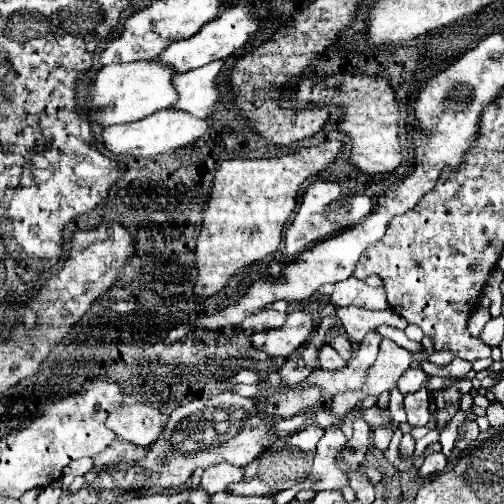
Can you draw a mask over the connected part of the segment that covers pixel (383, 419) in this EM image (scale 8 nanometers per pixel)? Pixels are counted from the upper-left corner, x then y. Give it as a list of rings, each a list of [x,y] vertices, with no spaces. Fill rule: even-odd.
[[[373,406],[373,408],[363,410],[363,420],[365,420],[365,422],[371,426],[371,428],[379,428],[379,426],[389,424],[393,418],[391,418],[389,410],[379,408],[379,406]]]

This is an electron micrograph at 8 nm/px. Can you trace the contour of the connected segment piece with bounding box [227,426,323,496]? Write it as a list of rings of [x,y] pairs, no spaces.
[[[307,426],[301,432],[295,432],[283,440],[277,440],[273,444],[273,456],[257,456],[251,464],[245,466],[243,480],[227,486],[227,492],[229,494],[241,494],[243,492],[243,496],[255,496],[255,494],[269,496],[269,494],[283,492],[295,484],[299,484],[311,472],[313,458],[315,458],[315,446],[317,446],[321,436],[323,436],[323,428]]]

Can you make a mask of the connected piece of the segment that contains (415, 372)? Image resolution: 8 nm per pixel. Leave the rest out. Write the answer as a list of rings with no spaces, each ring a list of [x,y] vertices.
[[[408,369],[399,379],[397,387],[403,395],[413,393],[423,386],[426,374],[421,369]]]

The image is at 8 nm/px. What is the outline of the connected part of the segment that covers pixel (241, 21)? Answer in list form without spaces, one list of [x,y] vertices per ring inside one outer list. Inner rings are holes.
[[[237,4],[237,6],[227,8],[227,12],[223,12],[223,16],[219,16],[217,20],[205,24],[199,34],[191,36],[189,40],[179,40],[179,42],[171,44],[171,48],[167,48],[163,54],[159,54],[157,60],[163,64],[171,64],[177,74],[183,74],[183,72],[189,72],[193,68],[205,66],[213,60],[229,58],[237,50],[245,48],[245,44],[249,40],[253,40],[259,30],[261,30],[261,20],[257,16],[253,16],[253,12],[247,6]]]

